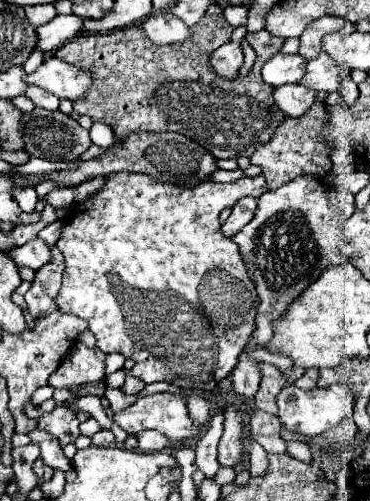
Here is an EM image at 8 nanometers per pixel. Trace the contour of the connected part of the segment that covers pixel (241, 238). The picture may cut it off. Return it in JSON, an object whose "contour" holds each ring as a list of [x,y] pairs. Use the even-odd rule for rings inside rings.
{"contour":[[[300,176],[284,184],[278,190],[268,190],[258,198],[254,218],[236,234],[232,240],[238,244],[242,262],[248,270],[250,280],[258,292],[258,314],[256,330],[246,352],[240,356],[238,366],[232,372],[232,388],[244,398],[254,398],[260,376],[258,364],[248,358],[248,352],[262,346],[272,336],[272,322],[288,308],[290,300],[302,294],[324,268],[328,268],[330,246],[338,246],[342,240],[342,224],[354,212],[354,204],[348,206],[338,200],[338,192],[332,186],[320,182],[314,176]]]}

